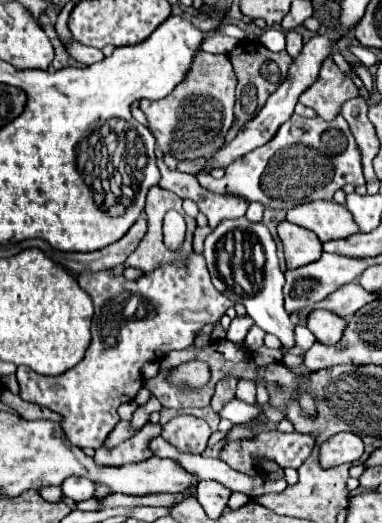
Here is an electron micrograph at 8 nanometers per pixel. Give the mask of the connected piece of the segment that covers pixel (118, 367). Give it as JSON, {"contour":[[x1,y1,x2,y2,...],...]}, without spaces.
{"contour":[[196,252,188,258,166,262,142,274,136,282,126,280,124,274,100,270,78,274,78,284,92,296,96,306,92,346,86,350,86,358,58,378,34,374,26,366,20,366,16,376,22,400,60,414,66,438,78,448,90,446,96,450,120,422,118,406,132,402,142,388,144,378,140,368,146,362,160,362,170,350,182,350,193,344,194,335,203,326,215,324,234,302,212,286,204,256]]}

